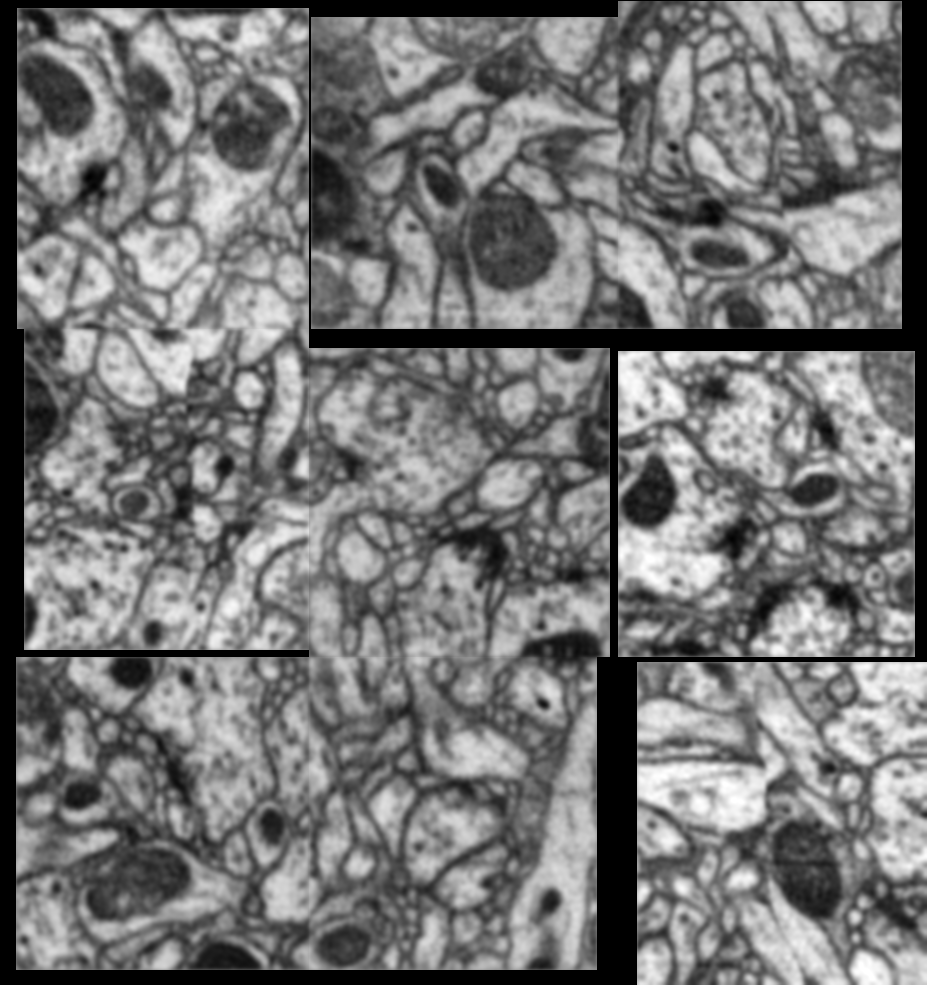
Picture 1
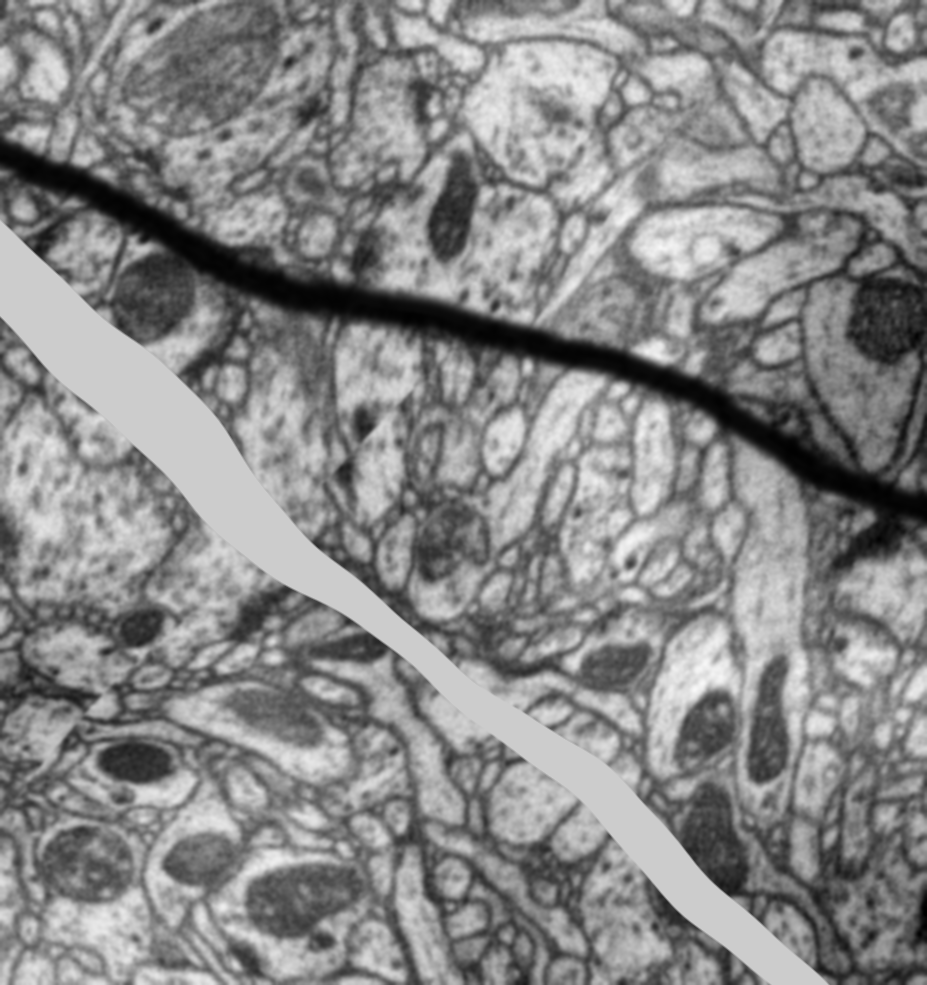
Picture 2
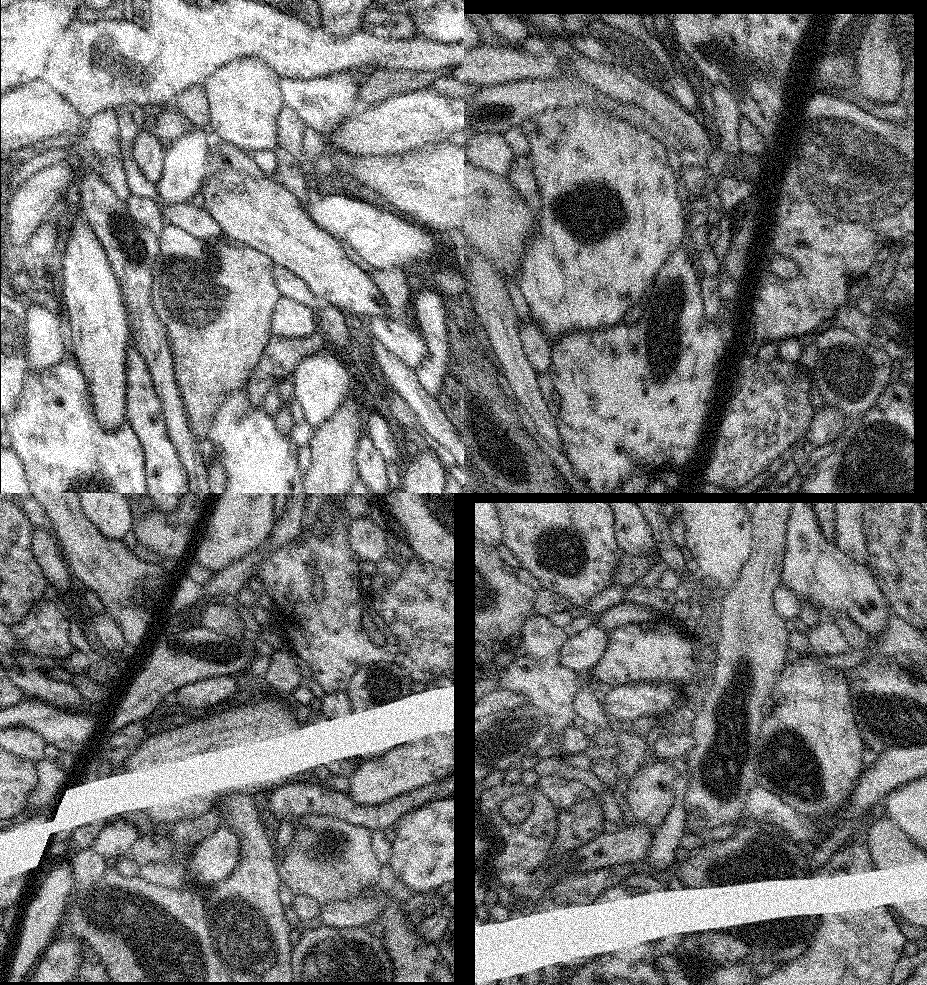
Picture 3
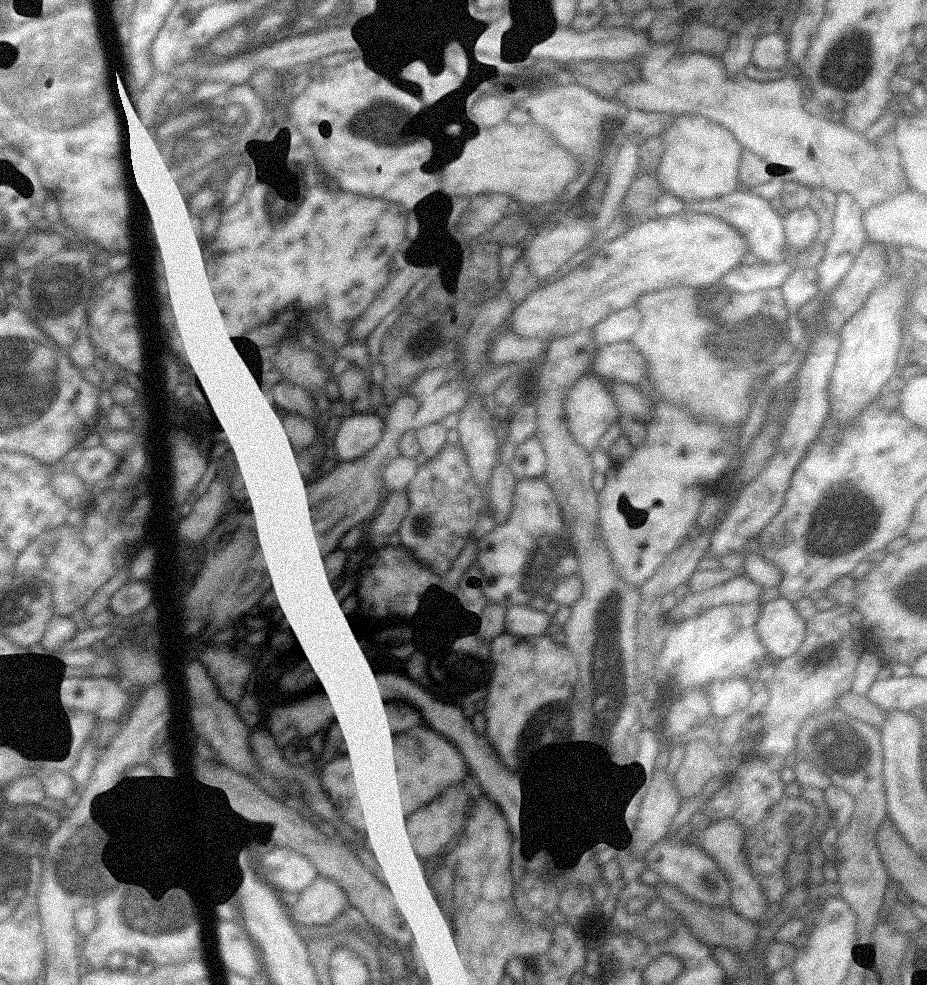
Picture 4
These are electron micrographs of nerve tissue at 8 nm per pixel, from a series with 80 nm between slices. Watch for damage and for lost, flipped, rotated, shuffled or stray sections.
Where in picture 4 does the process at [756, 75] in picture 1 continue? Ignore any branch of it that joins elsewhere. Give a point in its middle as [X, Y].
[398, 504]

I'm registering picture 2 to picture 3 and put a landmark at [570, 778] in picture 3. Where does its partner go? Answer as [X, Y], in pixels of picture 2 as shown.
[888, 795]

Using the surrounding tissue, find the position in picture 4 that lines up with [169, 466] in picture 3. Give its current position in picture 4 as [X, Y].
[764, 490]

